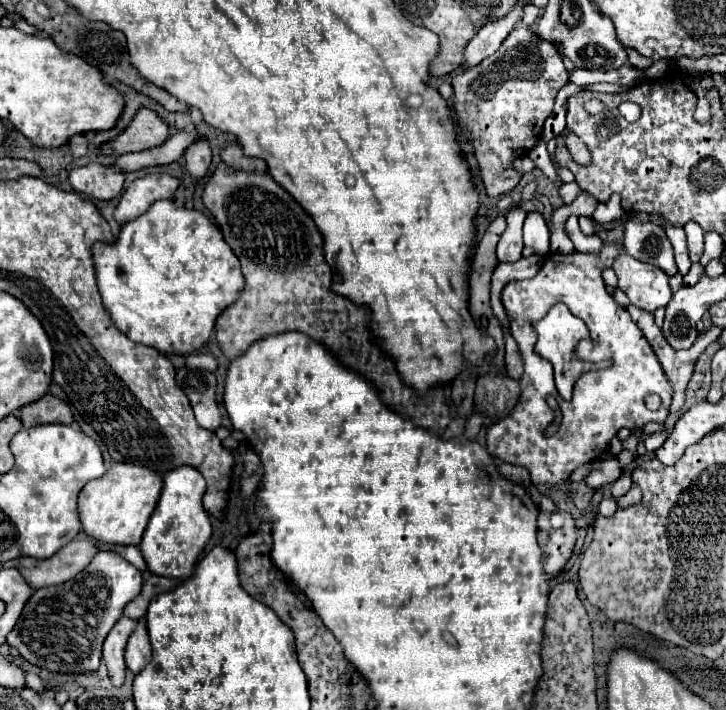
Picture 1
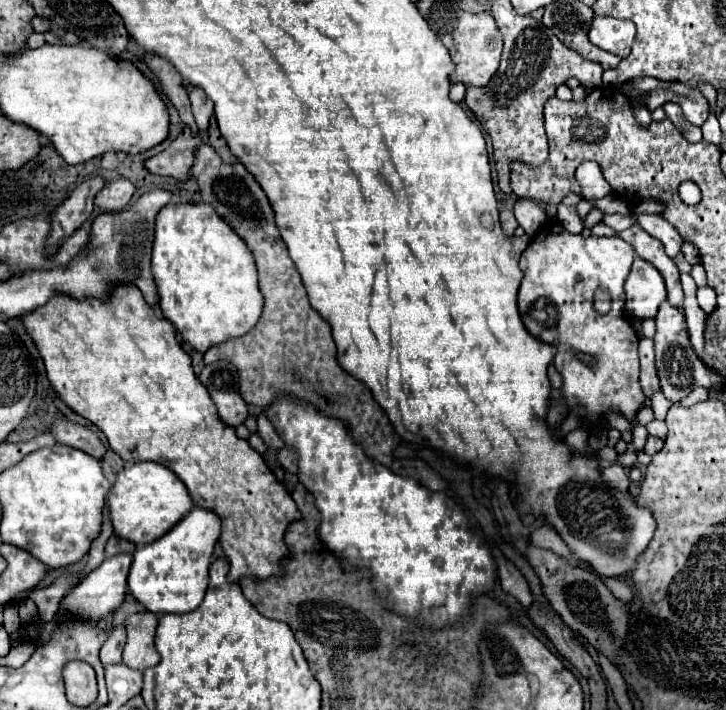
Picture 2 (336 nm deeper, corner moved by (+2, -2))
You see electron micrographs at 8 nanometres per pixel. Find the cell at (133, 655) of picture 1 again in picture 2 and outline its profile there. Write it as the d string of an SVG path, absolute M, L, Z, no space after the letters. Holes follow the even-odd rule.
M145 611L135 613L125 621L127 643L123 651L123 663L131 669L145 671L159 663L159 653L155 649L155 629L157 615Z

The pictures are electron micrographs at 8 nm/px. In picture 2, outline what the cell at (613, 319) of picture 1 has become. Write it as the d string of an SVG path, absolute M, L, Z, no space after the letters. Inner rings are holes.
M551 219L541 227L539 235L533 237L533 241L529 243L529 247L523 251L523 255L519 259L519 267L523 271L523 281L519 287L519 313L521 313L523 325L533 337L537 337L539 341L545 341L557 349L553 363L563 379L563 385L561 385L563 401L567 403L569 411L577 409L579 405L585 407L585 425L581 427L585 431L589 431L591 427L587 427L587 425L597 423L605 411L615 409L631 421L631 419L635 419L637 409L641 409L641 405L645 405L645 393L639 385L639 355L637 355L639 337L633 331L633 327L629 325L625 311L623 311L623 303L625 303L623 283L629 275L633 255L635 255L633 247L617 235L613 235L613 237L573 235L573 233L565 231L559 221ZM597 289L609 291L609 297L611 297L611 311L605 315L595 311L595 307L593 307ZM569 349L597 355L597 367L583 367L583 363L579 359L573 359L573 355L567 353Z

